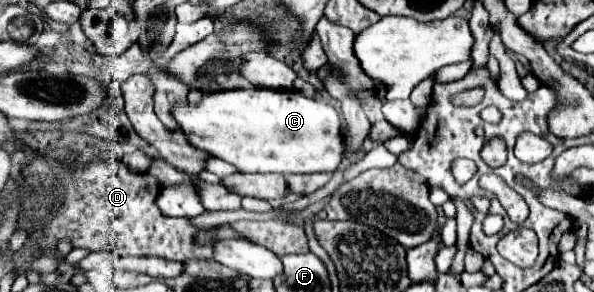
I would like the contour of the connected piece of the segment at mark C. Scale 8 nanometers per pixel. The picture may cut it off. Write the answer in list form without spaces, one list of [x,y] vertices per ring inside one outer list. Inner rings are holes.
[[[244,88],[244,90],[228,90],[204,94],[200,104],[180,102],[172,108],[174,120],[180,124],[180,130],[188,136],[190,144],[210,152],[214,158],[220,158],[240,172],[256,172],[256,174],[328,174],[334,172],[344,154],[346,144],[342,136],[342,120],[338,112],[324,102],[302,96],[298,90],[270,90],[270,88]]]

